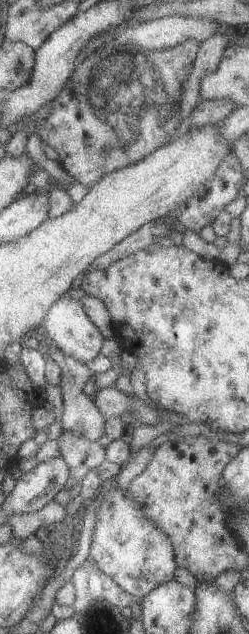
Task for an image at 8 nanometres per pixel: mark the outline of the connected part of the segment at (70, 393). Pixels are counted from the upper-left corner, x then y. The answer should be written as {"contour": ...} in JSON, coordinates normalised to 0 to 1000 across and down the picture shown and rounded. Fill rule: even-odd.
{"contour":[[[161,517],[149,519],[145,525],[149,535],[169,544],[193,552],[193,562],[225,576],[241,580],[245,603],[241,603],[241,618],[253,632],[253,648],[249,648],[249,678],[289,681],[289,685],[309,685],[329,688],[341,694],[361,694],[365,697],[386,697],[418,683],[422,661],[410,653],[394,648],[394,644],[378,639],[373,631],[345,625],[329,617],[341,606],[353,603],[361,593],[378,593],[378,587],[353,584],[353,580],[305,571],[273,562],[257,562],[185,530],[185,524],[169,524]]]}

